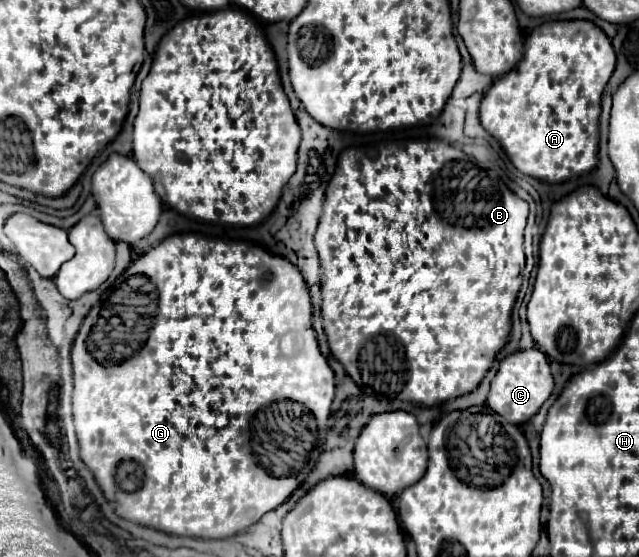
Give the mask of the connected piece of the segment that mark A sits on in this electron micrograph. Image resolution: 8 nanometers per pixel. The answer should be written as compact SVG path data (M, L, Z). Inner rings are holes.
M589 20L545 22L525 40L523 60L501 76L481 100L481 124L499 140L513 166L545 182L565 182L597 166L601 94L615 70L615 52L611 40Z

